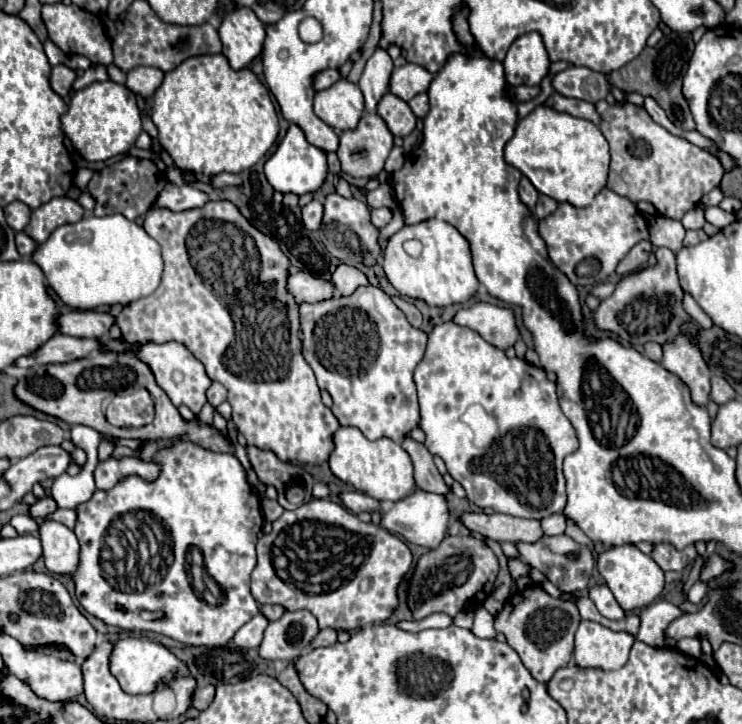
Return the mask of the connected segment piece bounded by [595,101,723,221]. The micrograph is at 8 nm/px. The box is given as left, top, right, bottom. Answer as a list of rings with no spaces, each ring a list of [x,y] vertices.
[[[599,101],[597,111],[601,115],[601,133],[611,147],[611,169],[607,187],[631,201],[649,201],[655,209],[669,219],[681,219],[689,209],[697,207],[701,197],[715,189],[723,179],[723,167],[715,155],[691,145],[685,139],[671,135],[657,125],[651,115],[633,105],[609,105]]]

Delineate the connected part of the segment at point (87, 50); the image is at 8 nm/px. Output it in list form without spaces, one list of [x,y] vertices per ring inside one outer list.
[[[53,3],[53,5],[43,5],[41,9],[43,23],[49,31],[49,39],[67,55],[85,55],[93,65],[111,65],[113,63],[113,53],[111,53],[111,41],[105,35],[103,23],[97,15],[83,11],[77,5],[63,5],[63,3]]]

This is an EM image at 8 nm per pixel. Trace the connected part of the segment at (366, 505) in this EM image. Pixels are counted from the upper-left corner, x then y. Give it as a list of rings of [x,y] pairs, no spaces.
[[[351,491],[351,493],[343,493],[341,495],[345,507],[353,513],[361,513],[361,511],[367,511],[367,513],[375,513],[379,511],[381,513],[381,503],[365,493],[359,493],[359,491]]]

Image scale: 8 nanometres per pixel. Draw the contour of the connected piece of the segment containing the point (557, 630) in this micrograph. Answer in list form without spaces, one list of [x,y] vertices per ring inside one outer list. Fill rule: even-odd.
[[[527,587],[513,593],[495,617],[495,631],[505,633],[507,643],[519,653],[533,679],[547,683],[559,667],[567,667],[573,655],[573,637],[579,627],[579,609],[571,601],[553,599],[541,587]]]

